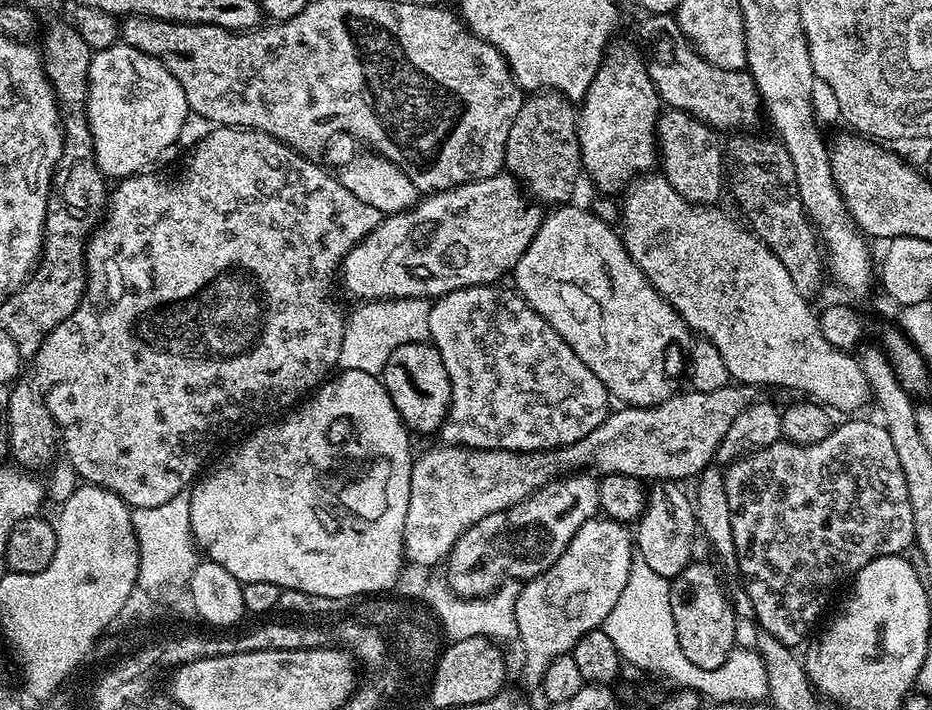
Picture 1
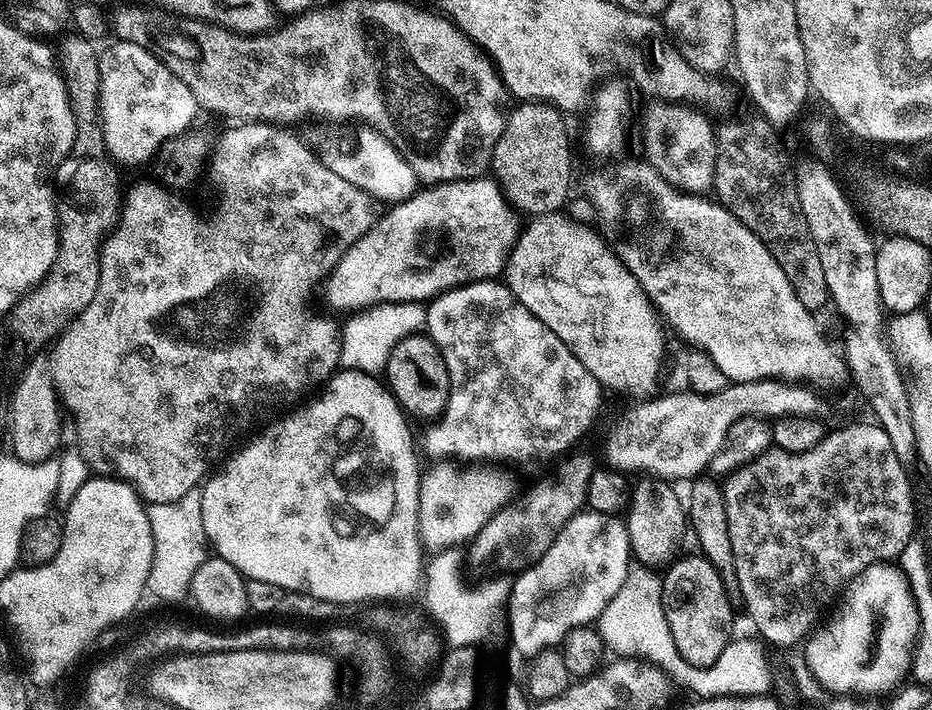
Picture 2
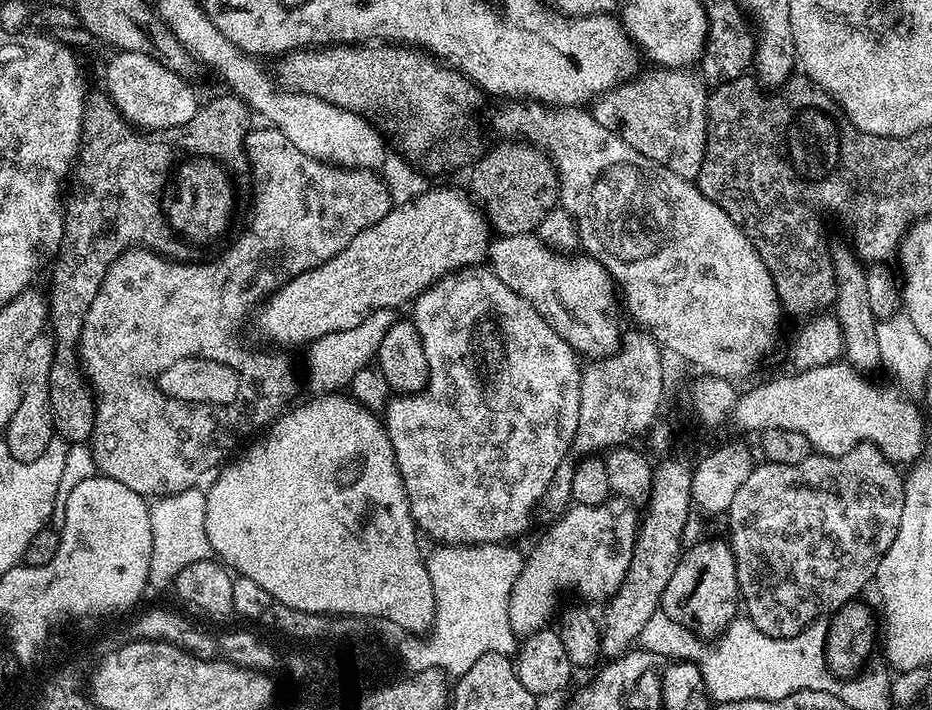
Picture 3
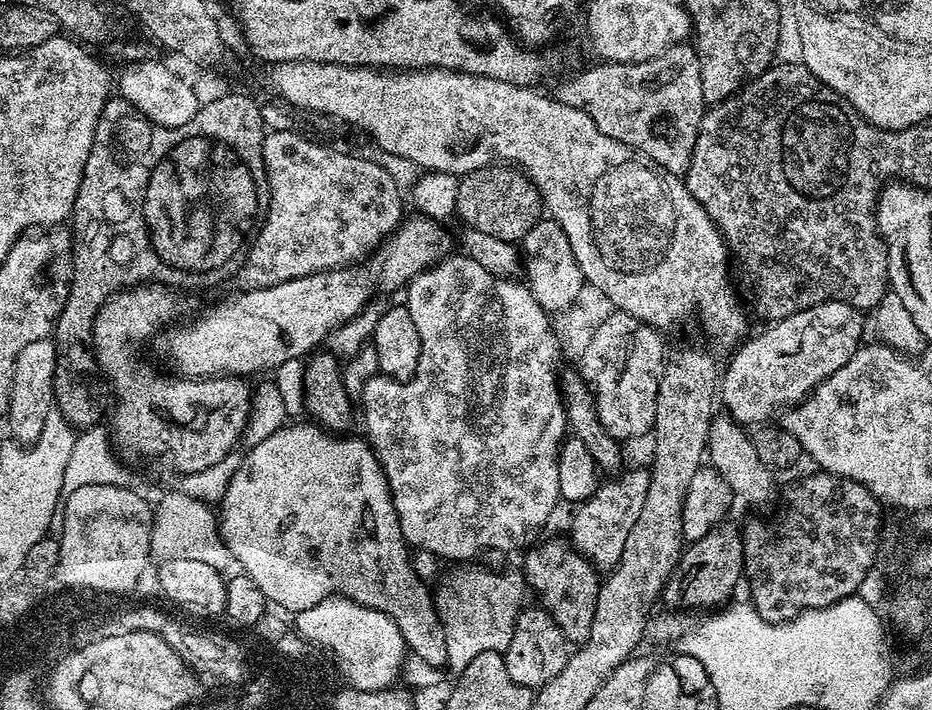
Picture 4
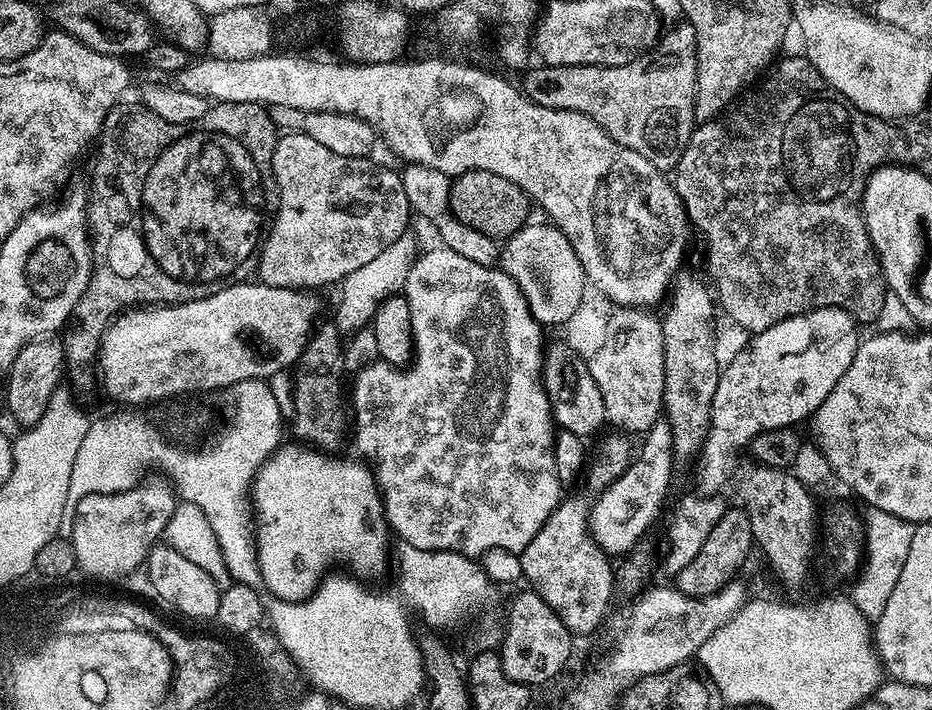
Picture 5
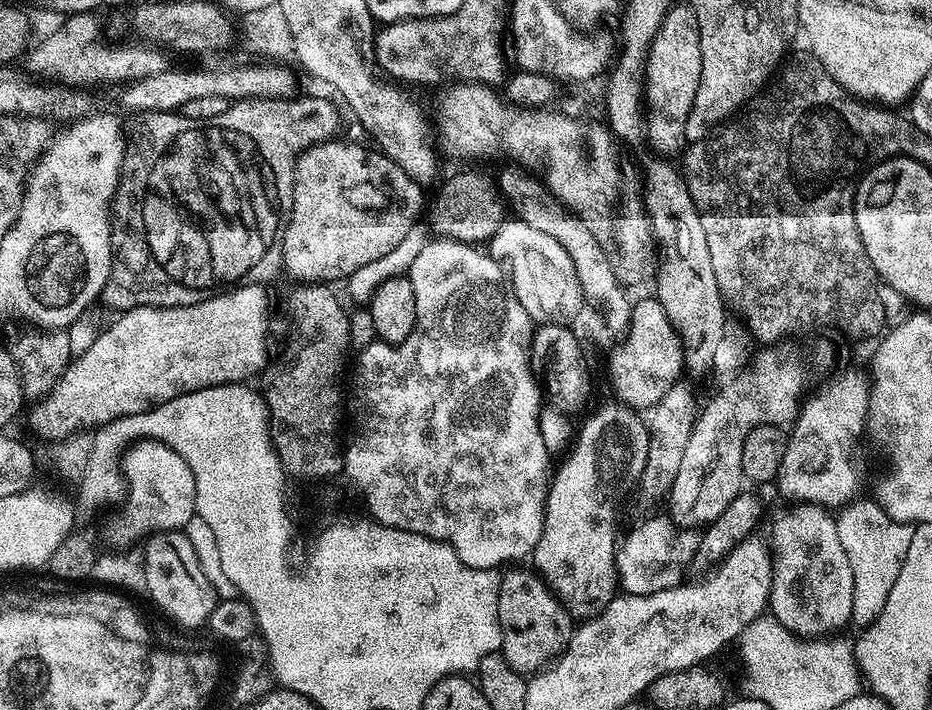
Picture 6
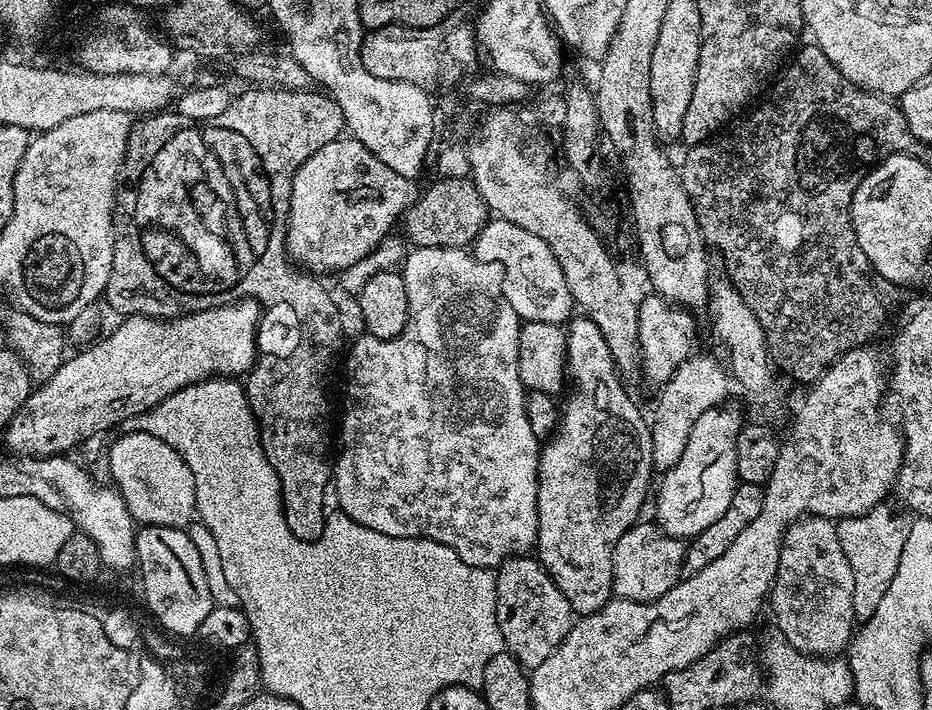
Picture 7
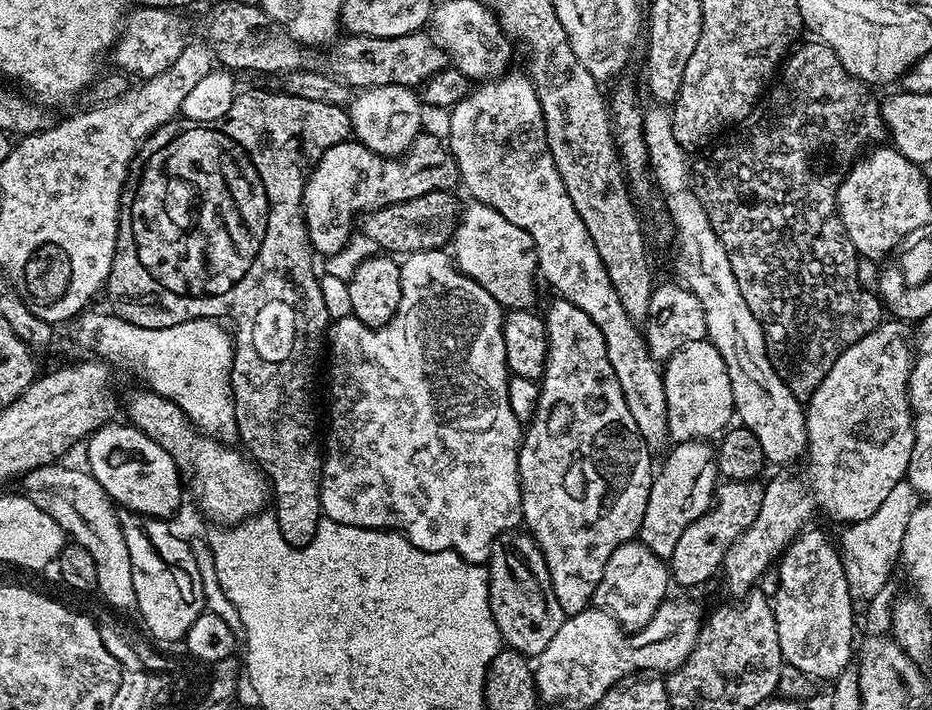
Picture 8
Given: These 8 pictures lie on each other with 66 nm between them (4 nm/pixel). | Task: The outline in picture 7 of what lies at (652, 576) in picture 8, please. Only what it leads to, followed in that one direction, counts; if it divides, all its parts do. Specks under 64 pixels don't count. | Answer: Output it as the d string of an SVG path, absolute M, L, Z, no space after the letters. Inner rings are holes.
M637 522L612 546L611 591L622 600L647 602L670 591L682 579L686 544L683 539L661 534L651 523Z

